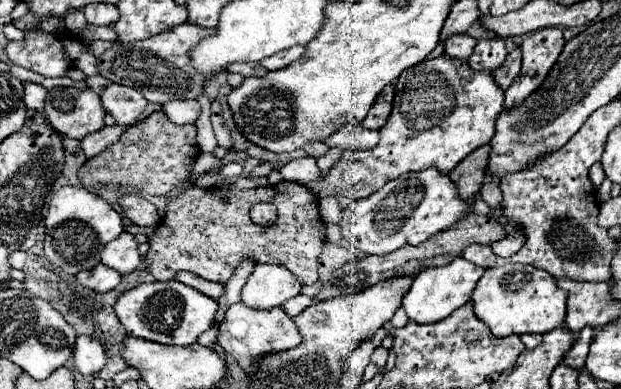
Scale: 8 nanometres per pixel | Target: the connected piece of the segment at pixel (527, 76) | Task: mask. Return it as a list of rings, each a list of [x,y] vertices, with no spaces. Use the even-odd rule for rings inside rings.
[[[544,28],[534,32],[520,42],[522,50],[522,72],[514,78],[512,86],[506,90],[506,106],[512,108],[526,100],[546,78],[554,62],[558,60],[566,40],[560,28]]]

